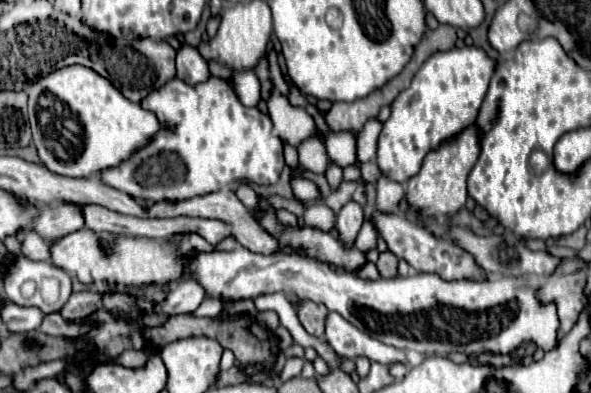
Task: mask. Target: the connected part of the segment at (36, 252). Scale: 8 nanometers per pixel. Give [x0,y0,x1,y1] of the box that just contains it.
[21,233,51,261]

